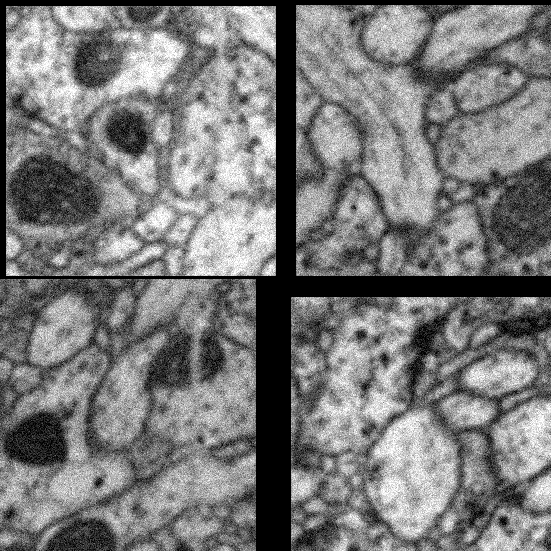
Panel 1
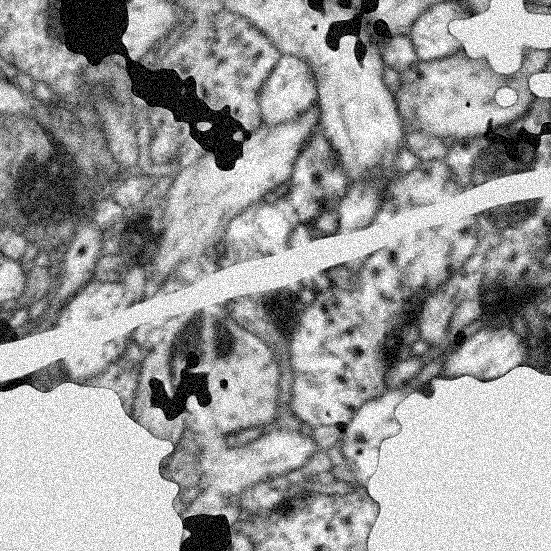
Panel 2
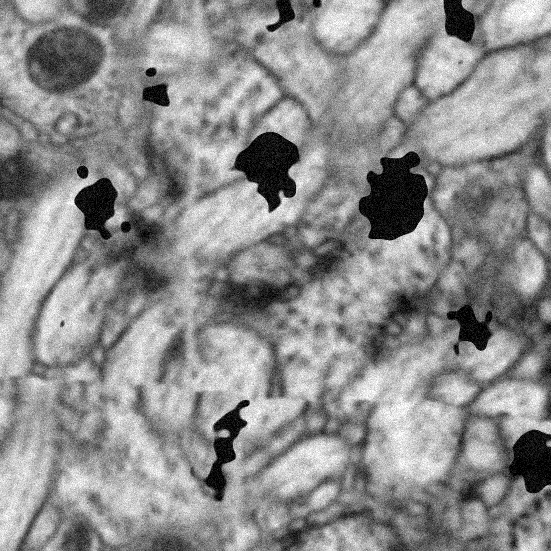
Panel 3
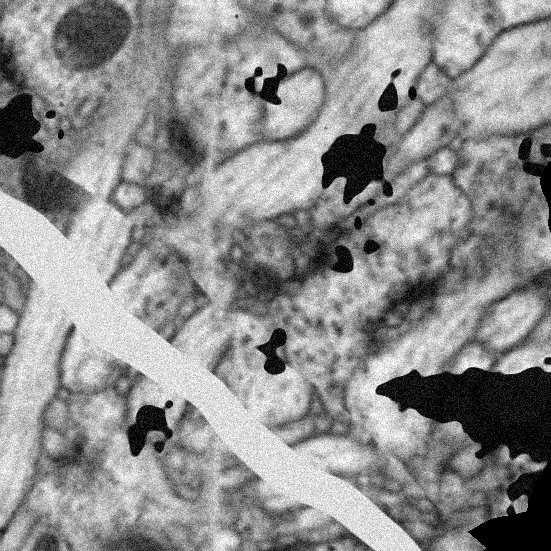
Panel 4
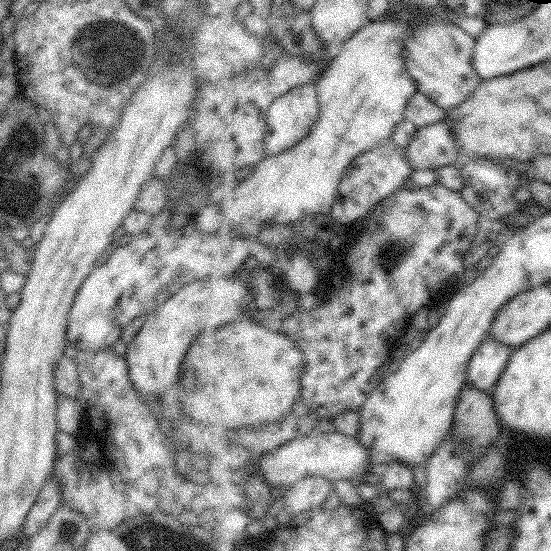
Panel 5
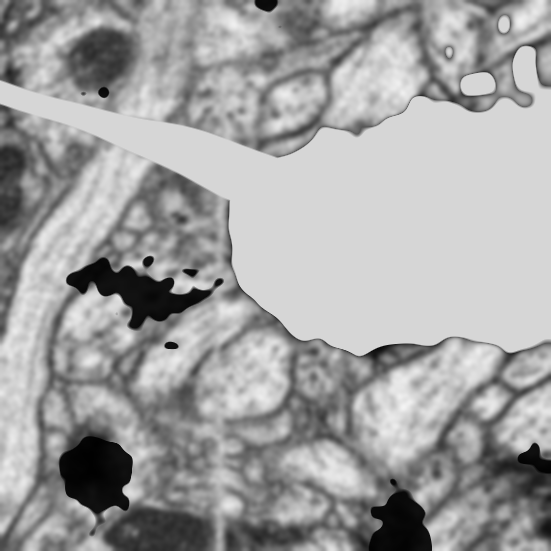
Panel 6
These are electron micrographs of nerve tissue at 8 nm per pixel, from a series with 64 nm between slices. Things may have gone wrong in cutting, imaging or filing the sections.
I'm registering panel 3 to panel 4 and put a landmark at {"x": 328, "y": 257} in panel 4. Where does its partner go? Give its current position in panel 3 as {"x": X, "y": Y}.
{"x": 324, "y": 265}

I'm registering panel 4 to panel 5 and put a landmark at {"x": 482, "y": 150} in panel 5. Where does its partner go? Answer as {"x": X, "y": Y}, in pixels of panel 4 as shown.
{"x": 484, "y": 121}

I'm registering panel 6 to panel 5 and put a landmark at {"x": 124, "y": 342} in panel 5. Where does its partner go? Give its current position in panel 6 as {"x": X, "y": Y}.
{"x": 121, "y": 370}

